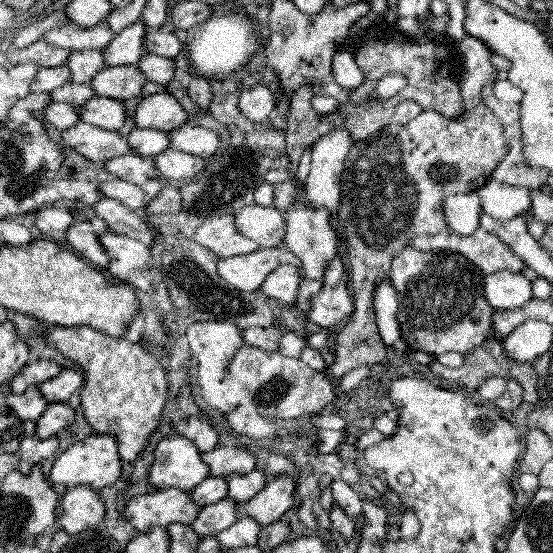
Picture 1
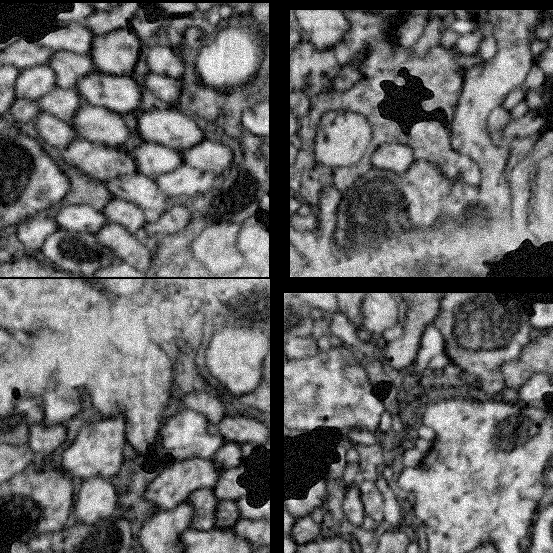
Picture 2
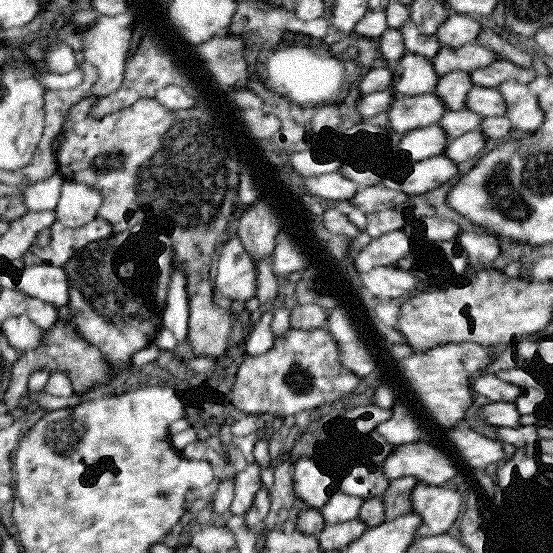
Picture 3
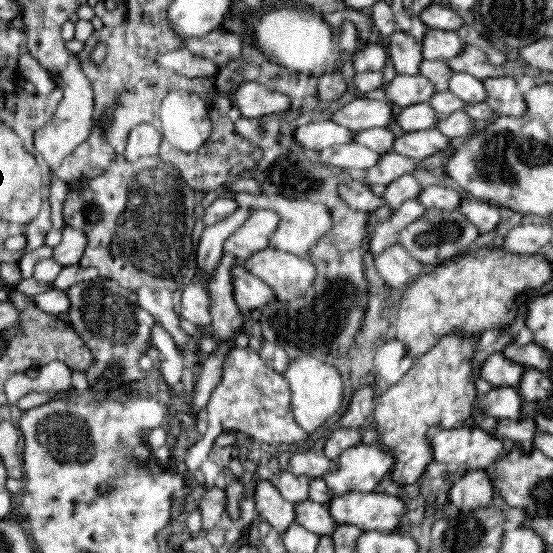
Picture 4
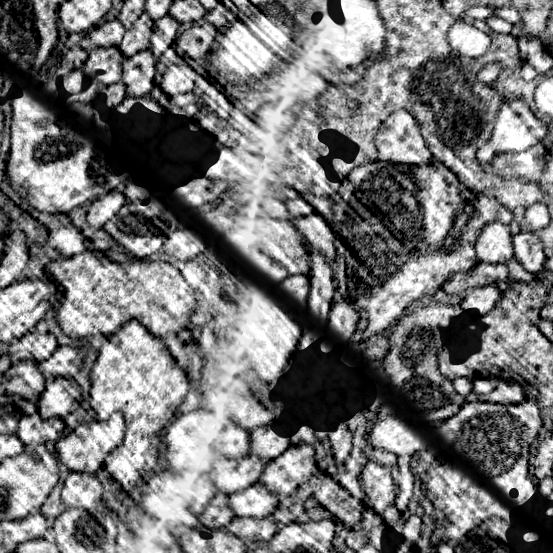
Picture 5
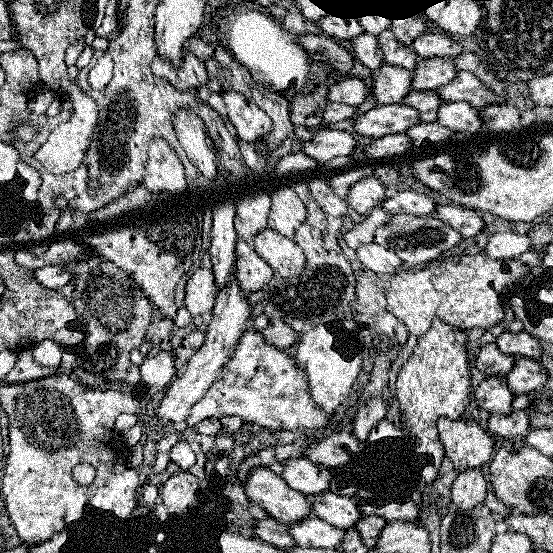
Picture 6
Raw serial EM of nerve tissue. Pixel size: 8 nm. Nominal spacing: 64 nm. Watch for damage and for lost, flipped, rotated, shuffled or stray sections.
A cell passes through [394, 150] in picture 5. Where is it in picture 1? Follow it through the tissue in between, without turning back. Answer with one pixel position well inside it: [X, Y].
[406, 111]

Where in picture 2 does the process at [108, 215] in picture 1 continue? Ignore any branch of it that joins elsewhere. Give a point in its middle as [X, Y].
[128, 251]

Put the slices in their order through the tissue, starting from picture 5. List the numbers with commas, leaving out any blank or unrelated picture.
5, 6, 4, 2, 3, 1

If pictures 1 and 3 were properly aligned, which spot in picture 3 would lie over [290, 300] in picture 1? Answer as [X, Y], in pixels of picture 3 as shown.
[283, 272]

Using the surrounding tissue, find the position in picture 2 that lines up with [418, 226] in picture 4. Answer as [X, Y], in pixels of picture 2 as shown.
[109, 248]

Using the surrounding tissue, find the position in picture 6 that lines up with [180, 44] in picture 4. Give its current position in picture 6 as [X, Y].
[169, 47]

